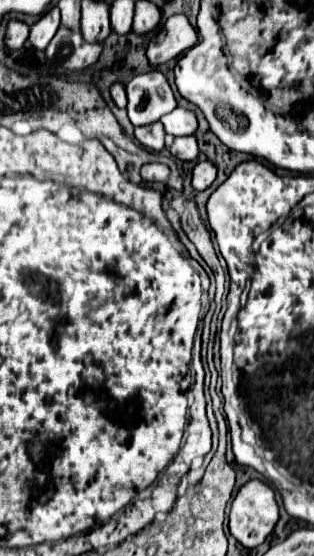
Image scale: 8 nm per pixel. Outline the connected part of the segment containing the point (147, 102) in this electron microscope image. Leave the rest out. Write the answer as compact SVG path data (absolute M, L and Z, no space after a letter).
M158 70L140 74L126 84L128 118L134 126L148 126L172 112L178 104L166 76Z

